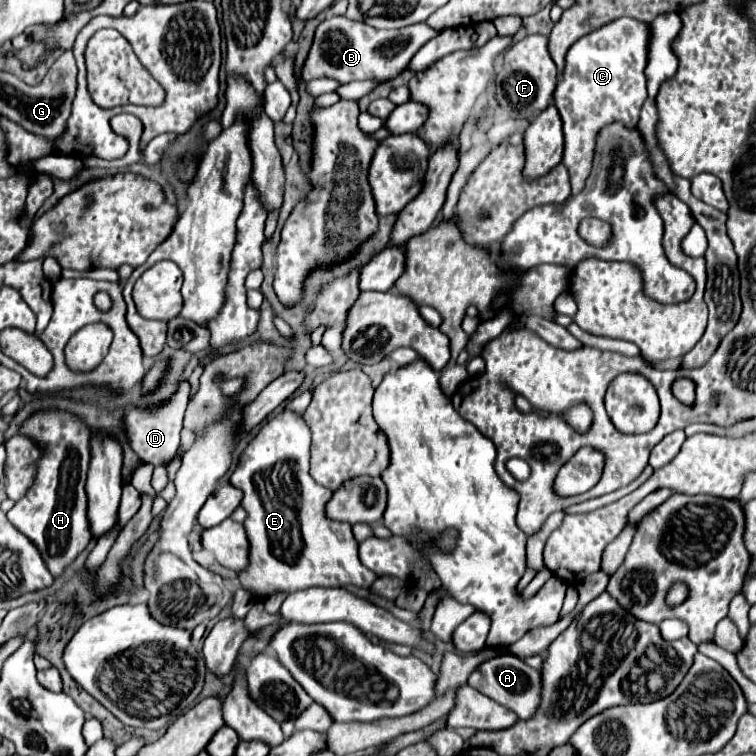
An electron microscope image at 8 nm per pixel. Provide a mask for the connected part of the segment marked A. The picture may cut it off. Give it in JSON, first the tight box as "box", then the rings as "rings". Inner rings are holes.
{"box":[467,653,541,719],"rings":[[[503,653],[497,655],[485,663],[481,663],[477,667],[477,671],[473,671],[469,675],[467,681],[473,689],[481,691],[483,695],[491,697],[493,701],[497,701],[499,705],[505,705],[507,709],[513,709],[513,713],[517,713],[519,719],[529,719],[537,705],[539,705],[539,691],[541,691],[541,673],[537,669],[531,669],[523,663],[523,659],[511,655],[511,653]]]}

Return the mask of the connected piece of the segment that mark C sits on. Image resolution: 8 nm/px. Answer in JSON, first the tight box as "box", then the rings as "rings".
{"box":[553,17,651,195],"rings":[[[621,17],[581,37],[569,49],[563,79],[557,83],[553,99],[563,121],[563,163],[571,177],[573,195],[581,193],[585,181],[589,179],[593,153],[601,129],[619,121],[627,129],[633,129],[639,121],[641,105],[647,99],[645,65],[649,59],[649,41],[651,25],[645,25],[645,21],[633,21],[631,17]]]}

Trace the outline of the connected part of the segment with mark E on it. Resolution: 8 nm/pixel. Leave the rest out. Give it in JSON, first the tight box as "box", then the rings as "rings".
{"box":[229,411,377,601],"rings":[[[283,411],[267,421],[253,441],[247,445],[243,455],[239,457],[237,469],[229,477],[231,485],[243,491],[241,507],[247,509],[245,531],[249,537],[249,565],[239,571],[241,585],[257,599],[265,601],[275,593],[295,593],[301,589],[309,589],[315,585],[321,587],[341,587],[355,585],[361,589],[369,589],[377,575],[365,569],[357,557],[357,541],[351,533],[349,523],[337,523],[325,515],[325,503],[331,497],[331,491],[323,485],[317,485],[309,475],[309,445],[311,433],[301,415]]]}

